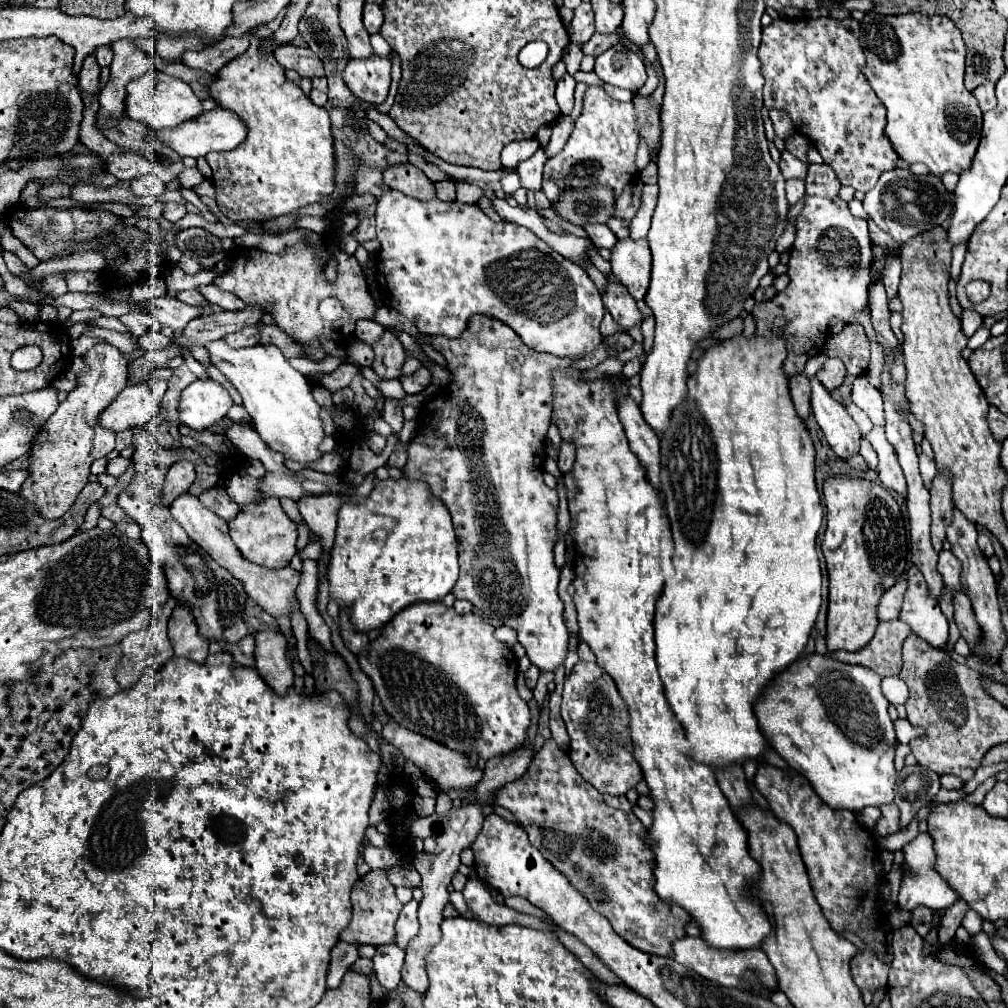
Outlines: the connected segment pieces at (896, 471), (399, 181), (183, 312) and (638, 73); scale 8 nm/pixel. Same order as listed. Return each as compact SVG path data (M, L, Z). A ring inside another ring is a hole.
M873 426L873 430L869 434L863 436L879 454L879 478L881 484L889 490L895 490L903 496L907 496L907 486L905 486L905 476L903 470L899 468L899 460L895 456L895 448L893 444L887 440L883 426Z
M397 164L389 166L383 172L383 184L391 190L399 190L417 200L433 200L435 184L413 164Z
M161 296L155 300L149 300L143 304L145 312L151 312L163 326L171 326L175 330L175 338L181 334L185 324L193 318L197 318L203 310L197 306L189 306L177 298Z
M623 44L609 48L595 60L595 74L607 84L631 92L637 92L647 80L645 64Z

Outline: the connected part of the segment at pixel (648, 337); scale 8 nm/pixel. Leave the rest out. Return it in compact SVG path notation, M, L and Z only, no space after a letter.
M651 314L651 316L647 316L647 318L643 320L643 324L641 324L641 332L643 332L643 336L645 336L645 344L643 344L645 352L651 350L651 344L653 344L653 328L655 328L655 318L653 318L653 314Z

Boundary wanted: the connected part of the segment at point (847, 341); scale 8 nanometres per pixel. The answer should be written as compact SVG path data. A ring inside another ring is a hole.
M845 324L839 334L833 334L825 342L823 352L827 356L841 358L847 372L853 376L863 374L869 366L869 340L859 324Z

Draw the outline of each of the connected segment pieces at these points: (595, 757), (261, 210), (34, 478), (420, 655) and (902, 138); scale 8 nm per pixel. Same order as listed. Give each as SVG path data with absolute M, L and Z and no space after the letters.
M579 660L565 678L561 718L567 726L571 744L569 758L577 772L599 792L625 794L643 778L633 758L633 742L629 736L629 712L619 696L611 676L595 662Z
M253 38L251 44L249 44L249 48L247 48L247 52L245 52L243 56L237 56L237 58L231 60L229 64L225 64L225 66L219 70L219 74L217 74L217 82L209 86L211 98L215 98L215 100L219 102L219 106L237 112L237 114L245 120L247 130L249 130L245 142L239 144L235 150L231 150L231 152L211 152L211 154L205 156L207 162L209 162L209 166L211 166L211 170L213 170L213 184L215 184L215 188L217 188L217 204L219 204L221 212L223 212L227 218L235 220L235 222L265 222L265 220L273 220L273 218L279 218L279 216L297 212L297 210L303 208L303 206L321 202L325 196L331 196L333 190L335 190L335 144L333 144L333 136L331 136L331 120L329 120L327 110L315 106L315 104L309 100L309 96L305 96L305 94L301 92L301 88L299 88L297 84L285 80L283 68L277 64L277 60L275 60L273 56L263 58L261 52L259 52L259 48L261 48L261 40Z
M99 342L83 354L83 362L85 362L85 370L77 374L77 386L59 404L57 412L45 422L47 426L43 426L43 434L33 444L33 458L31 458L31 466L29 466L31 476L25 480L25 484L19 492L23 498L33 502L41 510L41 516L47 518L47 520L61 518L71 508L77 494L87 484L91 464L97 458L107 456L115 448L115 434L99 424L99 416L101 416L103 408L107 408L107 404L111 404L111 400L115 400L115 396L127 386L129 358L123 352L119 352L119 348L115 348L111 344L105 344L105 342Z
M441 602L411 604L359 654L359 664L373 680L385 712L397 724L467 756L473 752L481 760L505 756L527 744L529 706L515 688L517 658L509 646L493 636L493 630L481 616L457 614Z
M867 12L861 20L861 46L867 56L867 66L863 68L863 74L887 108L885 134L891 140L899 158L907 164L921 162L929 168L929 174L939 178L945 172L961 174L971 168L973 154L979 146L983 120L979 102L963 86L965 44L959 28L947 16L881 16L875 12Z

